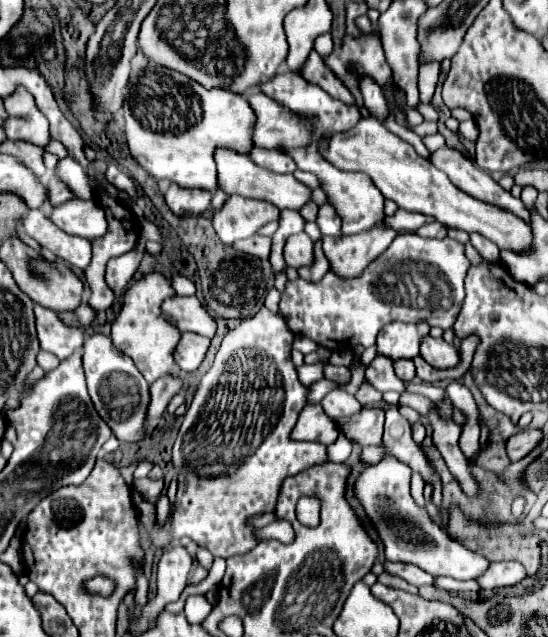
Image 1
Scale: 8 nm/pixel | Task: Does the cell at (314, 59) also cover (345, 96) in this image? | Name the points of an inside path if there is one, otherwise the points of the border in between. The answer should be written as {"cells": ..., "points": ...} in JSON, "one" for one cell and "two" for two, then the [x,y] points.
{"cells":"one","points":[[330,77]]}

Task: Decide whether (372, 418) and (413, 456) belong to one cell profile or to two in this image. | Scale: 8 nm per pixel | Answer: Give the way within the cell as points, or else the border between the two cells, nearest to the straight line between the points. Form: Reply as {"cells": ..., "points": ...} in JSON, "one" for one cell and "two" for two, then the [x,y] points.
{"cells":"two","points":[[364,447],[368,447],[371,445],[380,445],[380,442],[383,438],[383,427],[385,426],[385,410]]}

